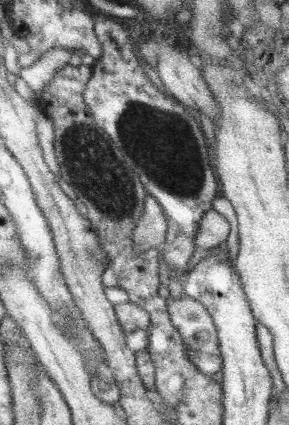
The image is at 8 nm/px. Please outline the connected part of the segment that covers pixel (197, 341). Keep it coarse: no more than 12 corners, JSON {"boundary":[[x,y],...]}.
{"boundary":[[167,297],[170,320],[201,373],[222,368],[211,313],[193,298]]}

